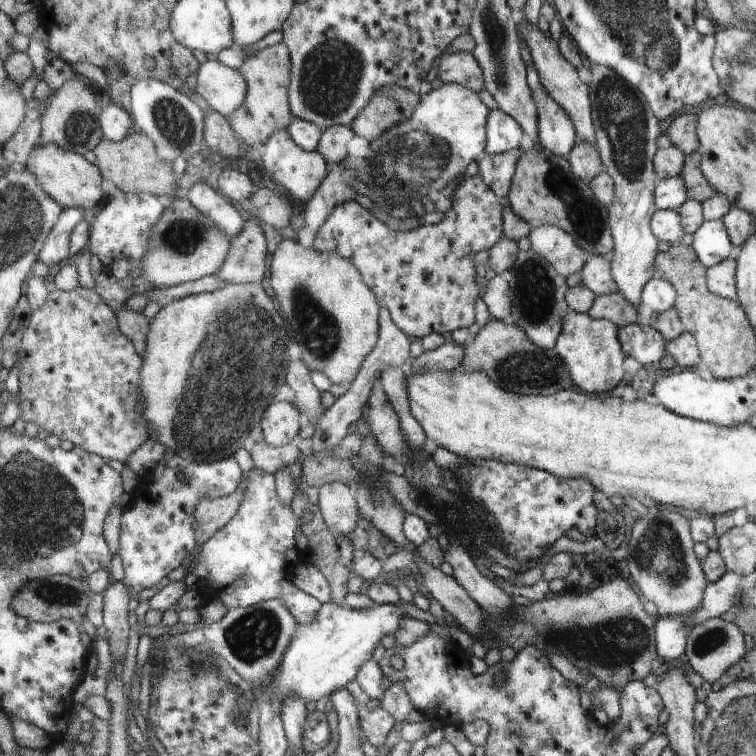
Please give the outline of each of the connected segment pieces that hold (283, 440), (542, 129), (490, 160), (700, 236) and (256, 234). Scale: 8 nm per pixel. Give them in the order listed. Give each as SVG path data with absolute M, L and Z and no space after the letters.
M275 399L261 419L260 428L264 441L276 448L296 441L294 436L300 432L300 412L292 402Z
M534 63L527 68L527 83L538 112L538 139L550 154L564 158L576 144L577 131L566 110L558 106L540 82Z
M514 149L502 154L484 154L478 160L479 175L496 192L498 198L508 196L520 154L522 149Z
M721 219L702 221L693 237L691 246L707 270L735 253L728 228Z
M246 220L246 229L230 241L229 252L216 278L228 283L261 283L266 274L267 242L259 222Z

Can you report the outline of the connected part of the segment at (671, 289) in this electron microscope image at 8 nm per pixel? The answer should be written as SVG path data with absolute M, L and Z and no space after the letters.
M654 276L642 289L641 304L650 312L662 314L676 304L677 291L673 283L662 277Z

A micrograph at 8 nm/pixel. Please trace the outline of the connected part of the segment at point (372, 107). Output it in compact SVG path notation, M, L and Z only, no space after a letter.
M398 85L382 86L378 92L374 92L366 108L350 126L353 134L374 142L379 136L386 134L386 130L410 118L420 101L420 94L408 88Z

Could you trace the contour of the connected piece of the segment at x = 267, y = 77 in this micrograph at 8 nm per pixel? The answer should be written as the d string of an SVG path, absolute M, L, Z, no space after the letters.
M278 42L274 46L266 47L253 55L247 56L242 66L239 67L248 87L248 92L244 104L238 106L234 110L234 114L227 120L237 138L246 146L254 145L256 142L264 145L278 128L289 128L288 82L291 79L291 66L288 47L284 42Z

